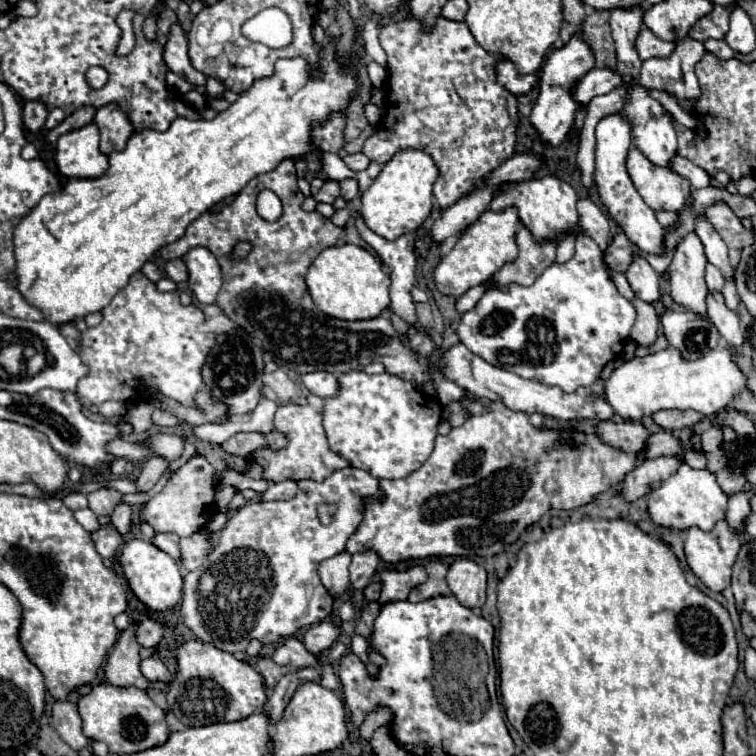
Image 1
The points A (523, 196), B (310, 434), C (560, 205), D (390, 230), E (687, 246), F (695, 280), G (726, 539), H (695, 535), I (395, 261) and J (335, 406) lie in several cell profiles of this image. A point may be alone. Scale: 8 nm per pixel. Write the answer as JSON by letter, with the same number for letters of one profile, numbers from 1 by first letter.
{"A":1,"B":2,"C":1,"D":3,"E":4,"F":4,"G":5,"H":5,"I":6,"J":7}

